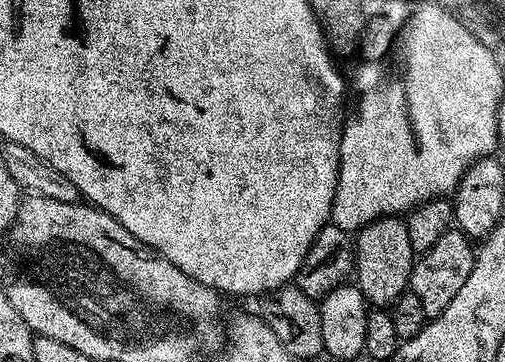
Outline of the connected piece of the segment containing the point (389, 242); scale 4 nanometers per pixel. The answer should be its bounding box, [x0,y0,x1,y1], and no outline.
[355,216,415,306]

